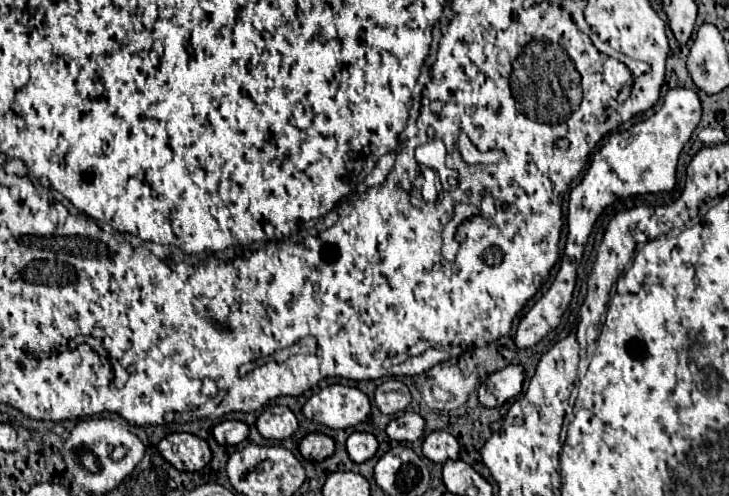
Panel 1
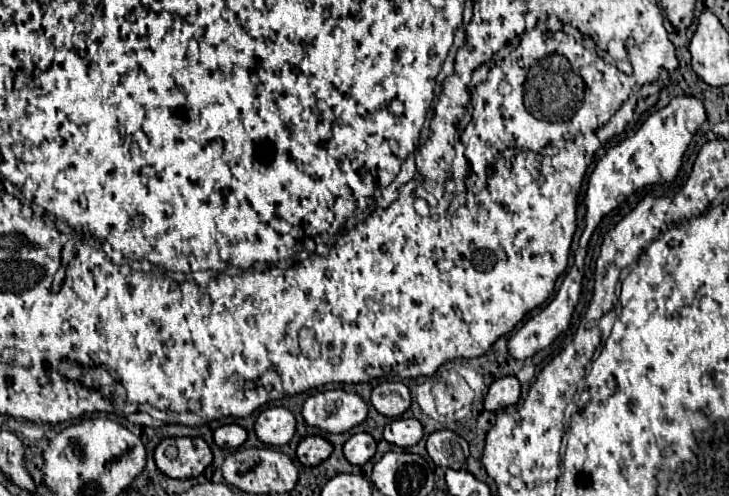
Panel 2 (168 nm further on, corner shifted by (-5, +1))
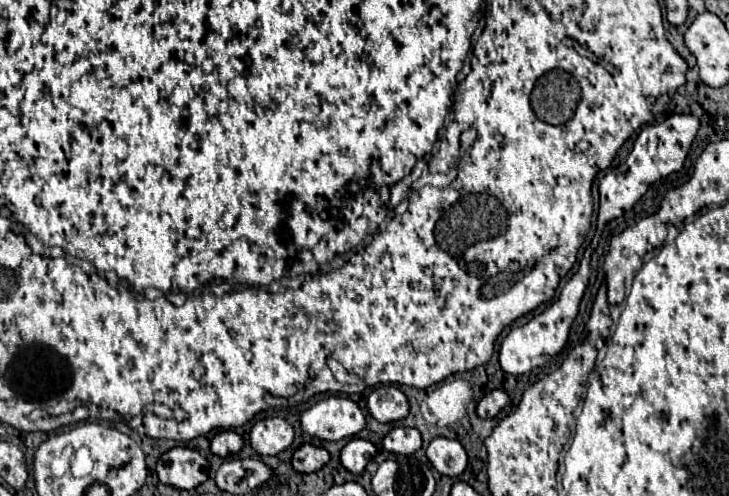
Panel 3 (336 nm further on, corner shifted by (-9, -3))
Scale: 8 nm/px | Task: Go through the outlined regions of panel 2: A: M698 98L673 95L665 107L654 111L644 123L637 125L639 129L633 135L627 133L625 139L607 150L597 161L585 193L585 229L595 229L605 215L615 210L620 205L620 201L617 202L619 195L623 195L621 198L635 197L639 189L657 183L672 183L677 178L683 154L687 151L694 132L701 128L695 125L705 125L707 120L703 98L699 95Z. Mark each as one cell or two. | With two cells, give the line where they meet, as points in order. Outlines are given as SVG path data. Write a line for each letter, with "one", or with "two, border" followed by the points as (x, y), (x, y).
A: one

